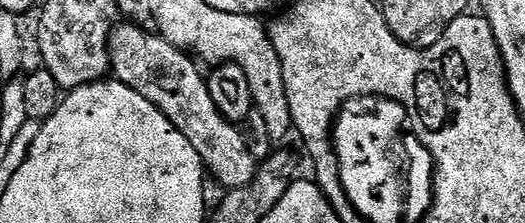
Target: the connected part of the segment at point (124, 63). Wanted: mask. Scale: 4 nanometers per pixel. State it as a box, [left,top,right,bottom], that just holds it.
[109,22,259,188]

